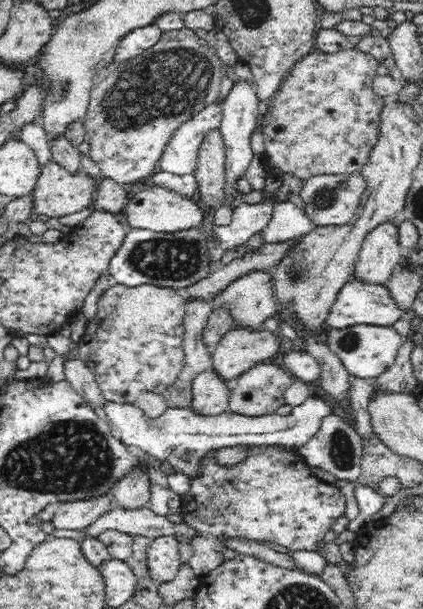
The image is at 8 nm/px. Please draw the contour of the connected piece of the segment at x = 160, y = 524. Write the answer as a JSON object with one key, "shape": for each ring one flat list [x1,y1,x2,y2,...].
{"shape":[[147,506,134,510,126,510,122,507,109,510,95,523,81,531,89,534,89,537,98,539,101,532,105,532,105,530,118,530,133,538,145,536,149,539,177,536,182,540,189,540,196,533,195,529,191,529,183,522,173,524,169,518,154,514]]}

